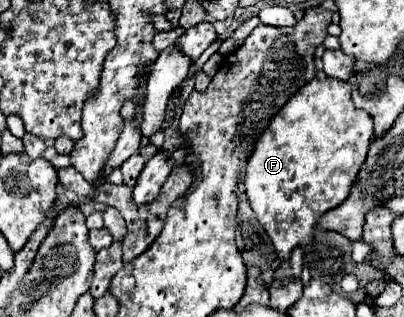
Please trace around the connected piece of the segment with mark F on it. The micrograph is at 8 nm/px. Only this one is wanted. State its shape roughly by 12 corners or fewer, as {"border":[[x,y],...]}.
{"border":[[313,78],[259,136],[247,198],[277,256],[349,196],[373,138]]}

